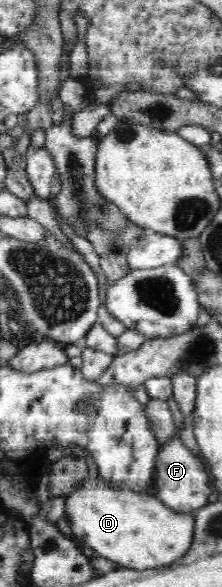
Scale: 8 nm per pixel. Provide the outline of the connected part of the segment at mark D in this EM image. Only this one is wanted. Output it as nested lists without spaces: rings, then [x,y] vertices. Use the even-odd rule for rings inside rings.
[[[86,476],[66,499],[66,513],[72,525],[72,536],[82,539],[99,556],[114,561],[120,567],[138,571],[150,567],[166,567],[186,555],[194,535],[191,513],[174,512],[152,491],[108,487],[104,478]]]

